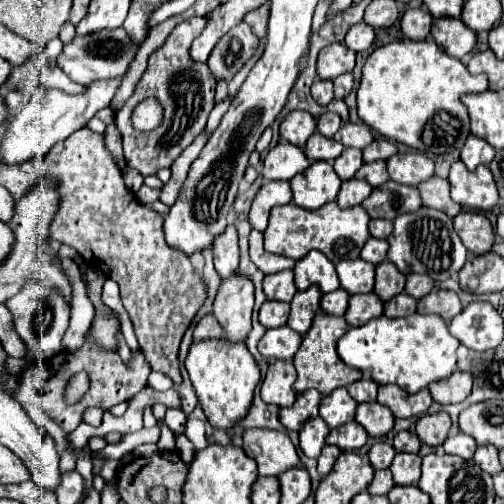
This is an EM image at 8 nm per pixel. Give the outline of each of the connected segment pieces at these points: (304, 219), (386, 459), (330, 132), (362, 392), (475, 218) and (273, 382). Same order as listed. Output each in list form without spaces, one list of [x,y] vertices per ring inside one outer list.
[[[331,201],[321,209],[309,211],[295,203],[287,203],[271,209],[269,227],[265,229],[265,249],[269,253],[285,255],[295,261],[307,255],[311,249],[323,251],[333,263],[339,263],[341,259],[357,259],[365,241],[371,237],[367,223],[369,223],[369,215],[361,205],[339,209],[339,205]]]
[[[379,441],[369,449],[369,461],[375,469],[389,469],[393,457],[395,457],[395,449],[391,443]]]
[[[323,113],[317,121],[317,131],[325,137],[335,137],[341,127],[341,117],[337,113]]]
[[[361,379],[361,381],[355,381],[347,387],[349,395],[357,401],[357,403],[363,403],[363,401],[375,401],[377,399],[377,389],[379,385],[371,379]]]
[[[461,211],[455,219],[455,231],[471,255],[485,255],[493,247],[493,227],[485,215]]]
[[[271,361],[265,381],[261,385],[261,399],[279,407],[289,407],[295,403],[295,393],[291,385],[295,383],[293,361]]]

